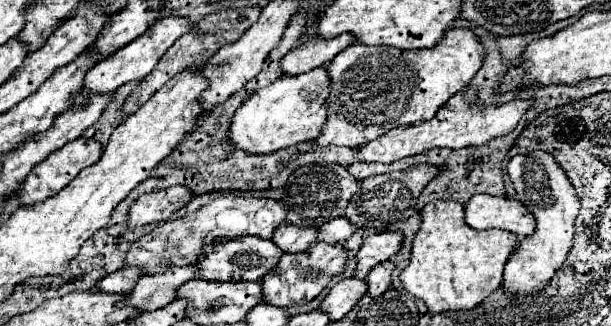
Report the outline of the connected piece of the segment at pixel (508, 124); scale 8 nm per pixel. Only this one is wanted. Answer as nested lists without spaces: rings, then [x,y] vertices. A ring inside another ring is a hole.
[[[469,87],[453,95],[433,119],[429,121],[419,121],[415,125],[401,125],[397,129],[391,129],[389,133],[377,137],[375,141],[367,143],[365,147],[359,149],[357,159],[367,161],[367,163],[393,163],[409,155],[425,153],[433,147],[449,147],[449,149],[461,149],[461,147],[471,147],[471,145],[485,145],[493,137],[501,137],[511,133],[519,119],[525,115],[525,111],[533,105],[531,99],[515,99],[503,105],[489,105],[489,107],[477,107],[475,101],[479,99],[477,89]]]

